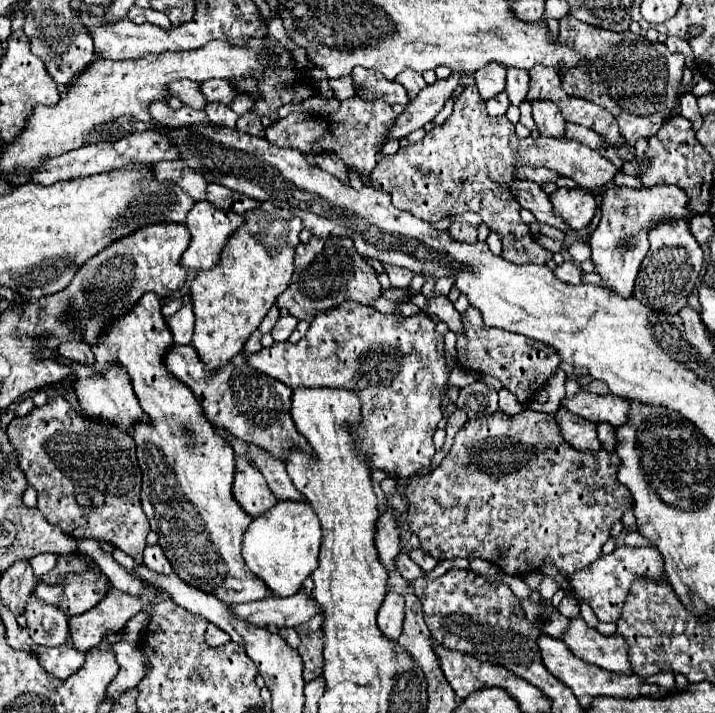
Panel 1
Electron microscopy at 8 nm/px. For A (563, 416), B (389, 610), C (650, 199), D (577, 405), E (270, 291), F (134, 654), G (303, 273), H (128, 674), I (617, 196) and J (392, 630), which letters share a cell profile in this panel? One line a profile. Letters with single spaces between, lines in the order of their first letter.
A
B J
C I
D
E
F H
G

